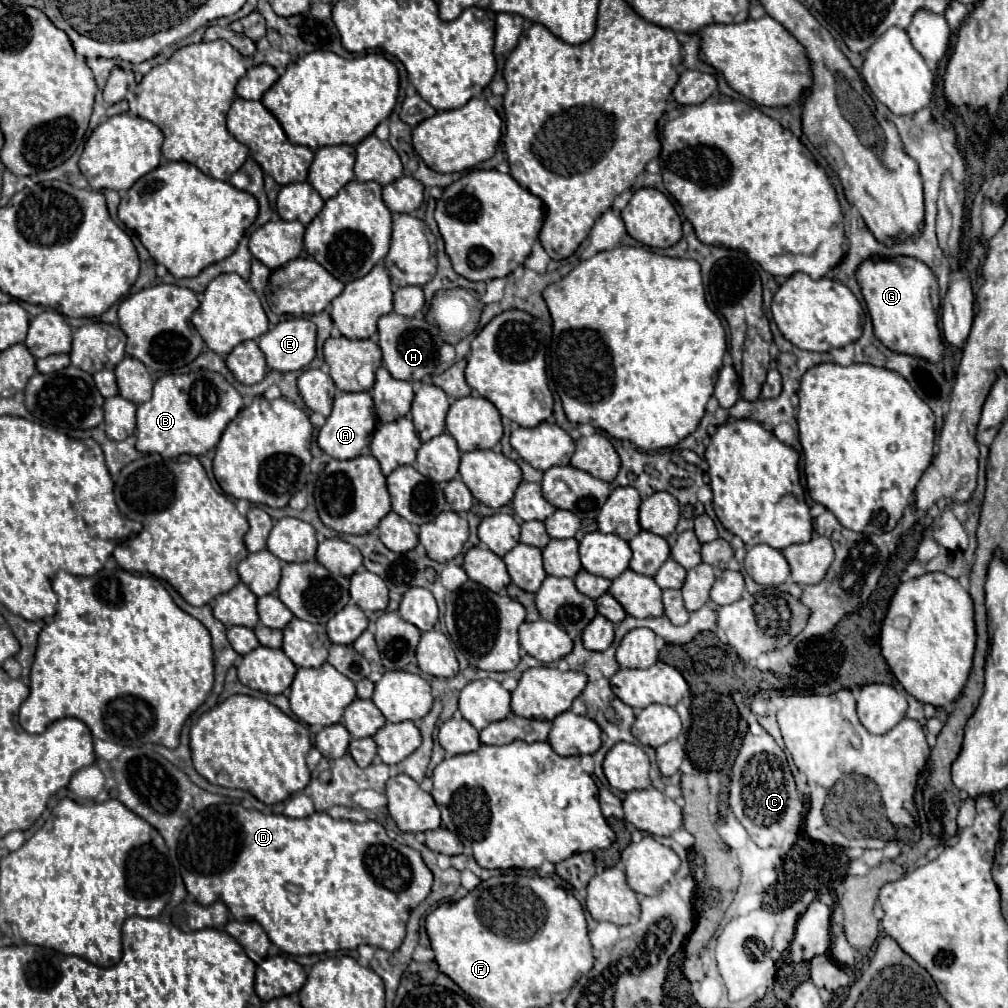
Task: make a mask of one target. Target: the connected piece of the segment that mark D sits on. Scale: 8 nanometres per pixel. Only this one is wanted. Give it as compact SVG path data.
M355 802L349 807L334 806L328 814L315 812L297 820L281 814L261 814L241 804L211 806L197 814L179 838L181 876L187 892L203 906L225 902L233 920L257 920L269 940L290 956L355 950L361 944L395 952L403 942L411 910L431 892L433 874L417 850L391 840L379 824L385 823L385 817L390 818L387 804L375 810L357 811L358 807Z

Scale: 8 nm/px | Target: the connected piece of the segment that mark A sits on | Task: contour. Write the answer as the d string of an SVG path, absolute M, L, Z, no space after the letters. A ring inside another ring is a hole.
M337 392L335 402L333 402L333 412L327 418L325 426L319 430L317 444L321 446L325 454L337 460L351 460L359 456L371 444L375 426L377 426L377 416L375 416L375 408L373 408L373 400L369 392L353 392L353 394Z

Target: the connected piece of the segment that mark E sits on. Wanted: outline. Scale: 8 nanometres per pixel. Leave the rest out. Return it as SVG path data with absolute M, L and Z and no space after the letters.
M289 318L273 326L267 334L263 334L257 344L263 350L267 358L267 366L277 372L291 372L291 370L303 370L313 358L315 358L315 338L317 328L307 318Z

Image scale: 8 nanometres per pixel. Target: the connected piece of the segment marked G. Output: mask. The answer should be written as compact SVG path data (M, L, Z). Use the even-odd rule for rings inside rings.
M871 258L865 260L859 270L857 270L857 282L861 286L861 292L867 302L867 310L873 320L873 330L875 336L891 348L891 352L907 352L909 356L919 356L931 362L941 362L943 360L943 340L941 332L937 326L937 310L939 310L939 296L937 296L937 278L935 274L919 260L909 260L907 266L901 266L899 260L881 260L881 258Z

